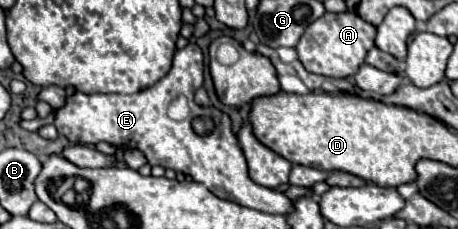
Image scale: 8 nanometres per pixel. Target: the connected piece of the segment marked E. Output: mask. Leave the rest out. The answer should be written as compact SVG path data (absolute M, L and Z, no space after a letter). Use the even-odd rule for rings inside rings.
M189 44L183 50L177 50L173 56L173 66L153 88L147 88L135 96L123 94L81 94L75 92L67 98L67 104L55 114L55 128L73 144L91 144L109 142L119 148L137 148L145 154L151 166L159 164L163 168L173 168L175 172L189 174L195 182L207 184L219 198L235 200L247 208L259 212L291 212L291 200L283 192L275 192L255 184L249 176L245 156L237 142L237 136L231 130L231 120L221 110L209 106L197 106L193 94L203 86L203 52L197 44ZM177 96L189 100L191 116L211 116L217 124L215 132L209 136L197 136L191 130L191 118L177 122L167 116L167 108Z

